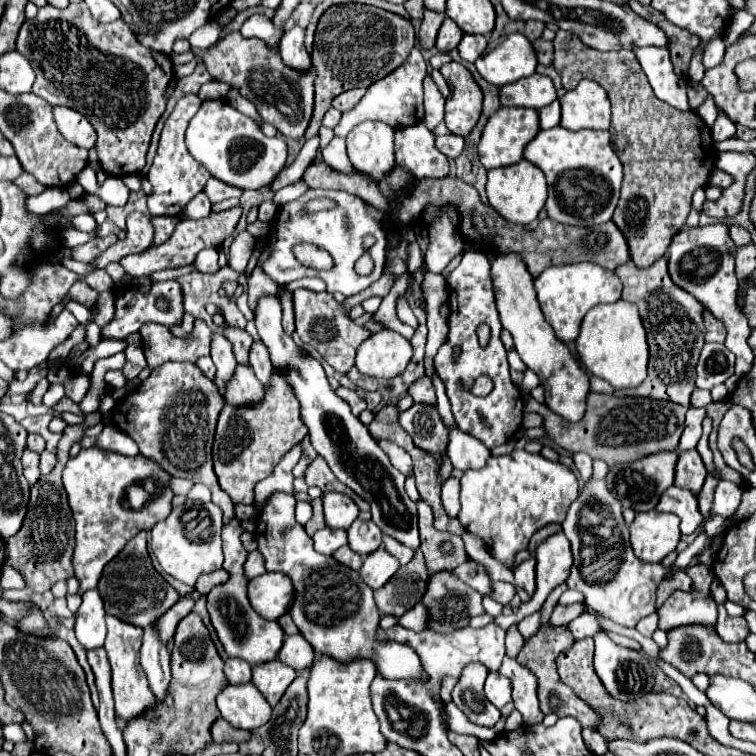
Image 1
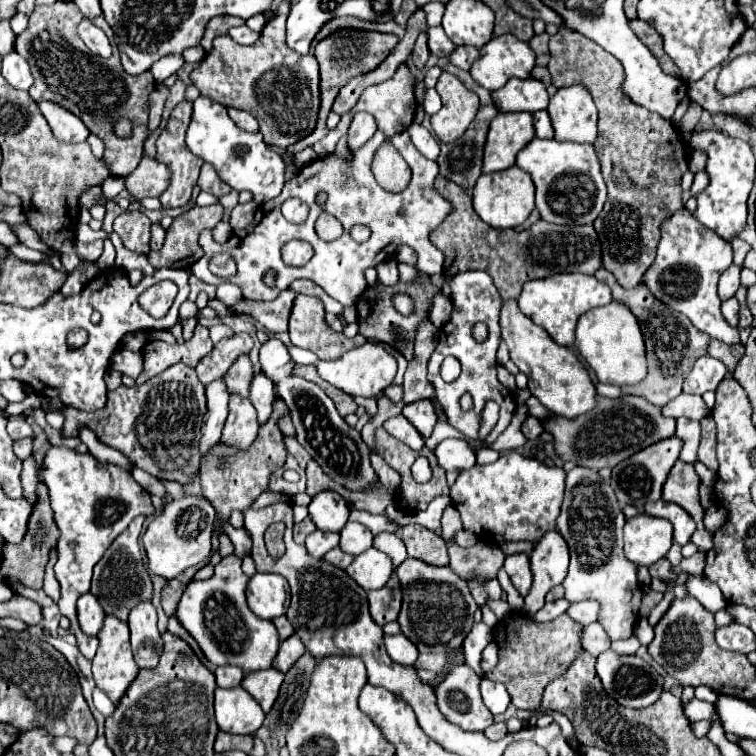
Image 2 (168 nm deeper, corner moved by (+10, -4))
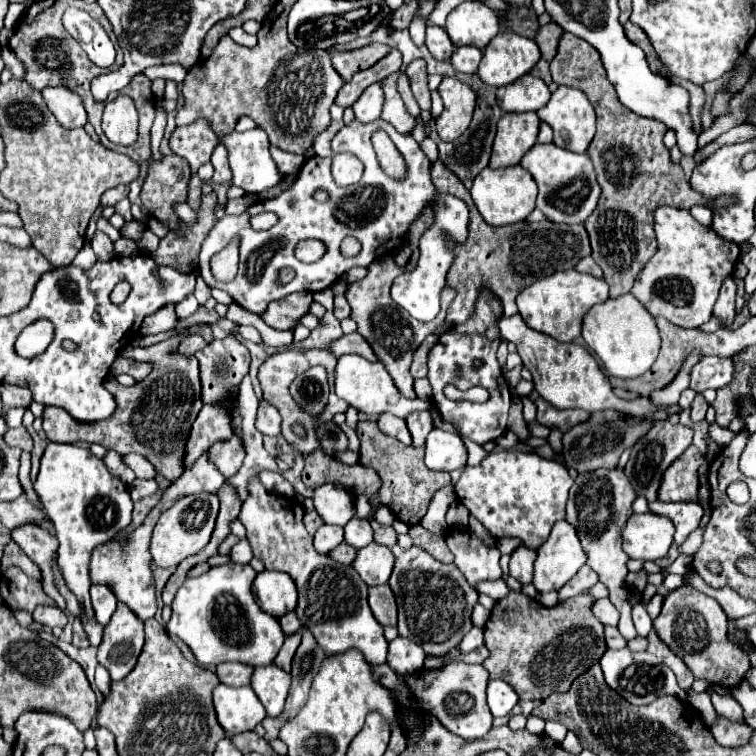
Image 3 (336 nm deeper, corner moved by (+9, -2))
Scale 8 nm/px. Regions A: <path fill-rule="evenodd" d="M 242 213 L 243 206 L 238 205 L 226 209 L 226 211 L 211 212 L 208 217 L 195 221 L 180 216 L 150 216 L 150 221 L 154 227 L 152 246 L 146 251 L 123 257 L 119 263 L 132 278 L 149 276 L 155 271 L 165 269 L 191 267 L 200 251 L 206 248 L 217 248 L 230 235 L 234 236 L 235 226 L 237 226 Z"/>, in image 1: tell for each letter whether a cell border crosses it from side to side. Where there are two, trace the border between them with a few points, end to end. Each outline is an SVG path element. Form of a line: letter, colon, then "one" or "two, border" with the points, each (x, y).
A: two, border (181, 217), (168, 239), (152, 246)

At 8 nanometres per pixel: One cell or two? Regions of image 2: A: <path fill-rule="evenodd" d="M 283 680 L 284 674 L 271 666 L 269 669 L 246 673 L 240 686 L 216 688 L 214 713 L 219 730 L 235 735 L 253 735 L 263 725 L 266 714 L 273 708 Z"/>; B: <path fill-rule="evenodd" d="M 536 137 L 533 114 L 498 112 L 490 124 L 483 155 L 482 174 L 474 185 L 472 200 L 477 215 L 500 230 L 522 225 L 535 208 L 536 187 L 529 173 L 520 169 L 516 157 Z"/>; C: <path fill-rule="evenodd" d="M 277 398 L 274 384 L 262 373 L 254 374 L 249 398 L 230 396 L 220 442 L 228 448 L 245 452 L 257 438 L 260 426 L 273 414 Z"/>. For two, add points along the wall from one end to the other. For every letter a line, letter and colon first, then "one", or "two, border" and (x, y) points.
A: two, border (239, 686), (242, 686), (251, 695), (265, 714)
B: two, border (516, 164), (502, 170), (482, 174)
C: two, border (247, 399), (255, 410), (259, 426)

